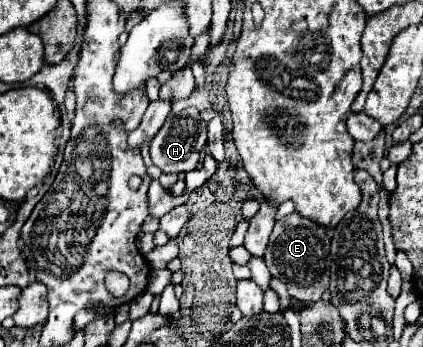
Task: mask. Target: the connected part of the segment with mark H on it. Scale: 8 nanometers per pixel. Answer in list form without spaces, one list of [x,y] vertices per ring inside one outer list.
[[[186,108],[180,114],[170,114],[160,132],[150,144],[150,158],[164,174],[184,174],[196,168],[200,160],[200,150],[206,142],[206,122],[200,118],[196,108]]]

